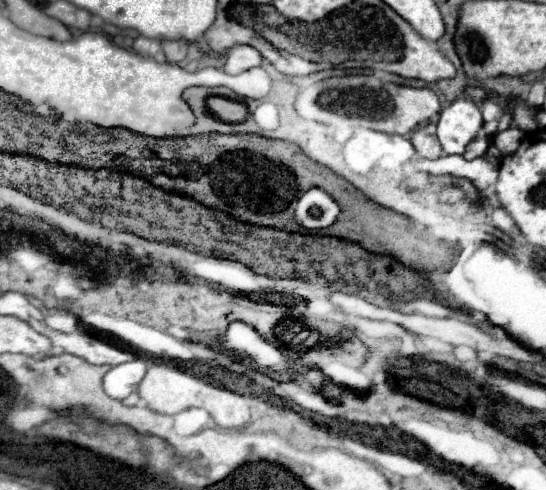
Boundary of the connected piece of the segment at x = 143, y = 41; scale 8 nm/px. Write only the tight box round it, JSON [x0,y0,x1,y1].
[132,36,166,62]

